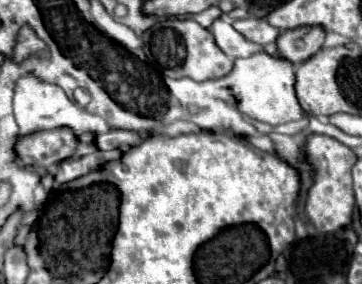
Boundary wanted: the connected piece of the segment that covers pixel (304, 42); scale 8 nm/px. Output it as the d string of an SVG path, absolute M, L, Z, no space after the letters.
M302 27L284 31L276 41L276 55L290 63L302 63L312 57L324 43L324 31L320 27Z

